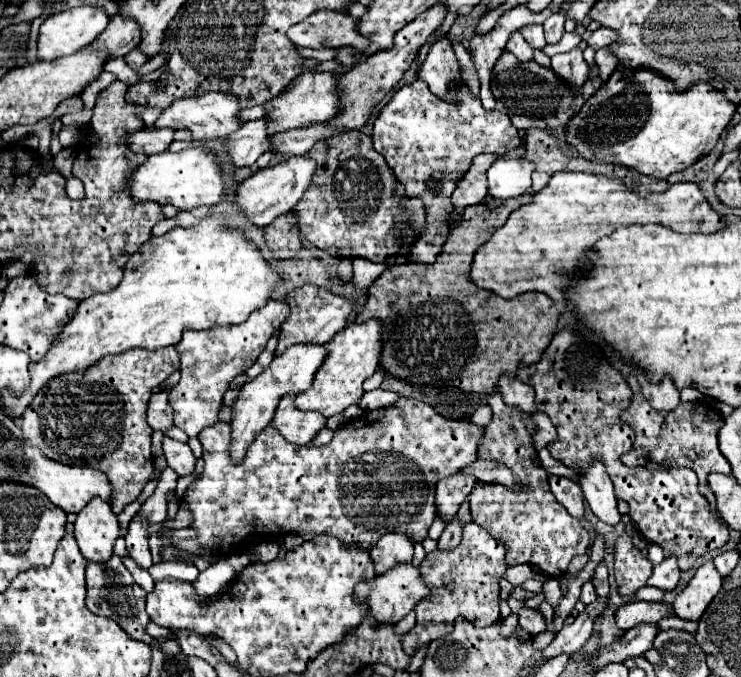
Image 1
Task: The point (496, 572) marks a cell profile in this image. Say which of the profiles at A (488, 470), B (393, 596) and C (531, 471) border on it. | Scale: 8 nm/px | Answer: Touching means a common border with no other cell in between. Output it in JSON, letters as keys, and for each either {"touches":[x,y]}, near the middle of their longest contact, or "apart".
{"A":"apart","B":{"touches":[424,583]},"C":{"touches":[493,538]}}

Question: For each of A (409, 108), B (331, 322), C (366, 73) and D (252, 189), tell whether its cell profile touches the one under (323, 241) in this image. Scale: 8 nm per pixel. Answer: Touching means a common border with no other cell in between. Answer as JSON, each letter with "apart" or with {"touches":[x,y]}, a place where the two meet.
{"A":{"touches":[388,165]},"B":"apart","C":{"touches":[352,130]},"D":{"touches":[310,182]}}

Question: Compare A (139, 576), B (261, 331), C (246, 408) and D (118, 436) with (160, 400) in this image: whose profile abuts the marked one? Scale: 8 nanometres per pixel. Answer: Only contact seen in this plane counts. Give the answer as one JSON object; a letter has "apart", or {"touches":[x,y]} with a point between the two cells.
{"A":"apart","B":{"touches":[171,408]},"C":"apart","D":{"touches":[146,414]}}

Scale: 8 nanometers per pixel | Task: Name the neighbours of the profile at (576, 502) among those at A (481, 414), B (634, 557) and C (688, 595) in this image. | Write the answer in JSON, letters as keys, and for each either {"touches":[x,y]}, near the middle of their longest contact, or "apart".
{"A":"apart","B":"apart","C":"apart"}

